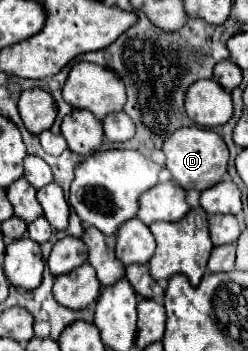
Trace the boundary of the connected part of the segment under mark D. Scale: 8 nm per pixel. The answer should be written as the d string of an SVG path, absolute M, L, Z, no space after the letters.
M200 127L176 129L164 141L164 153L166 153L166 169L172 173L174 181L186 191L188 189L204 191L220 183L228 167L228 147L222 141L222 137L210 129L200 129Z

